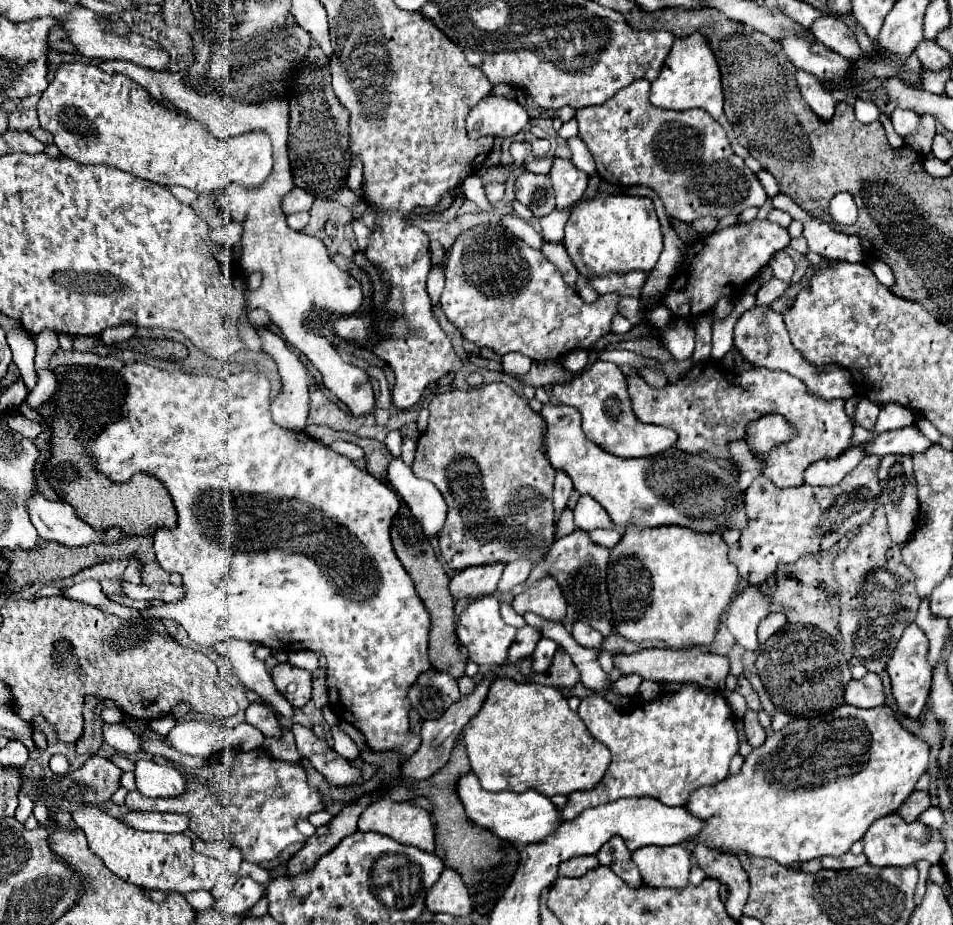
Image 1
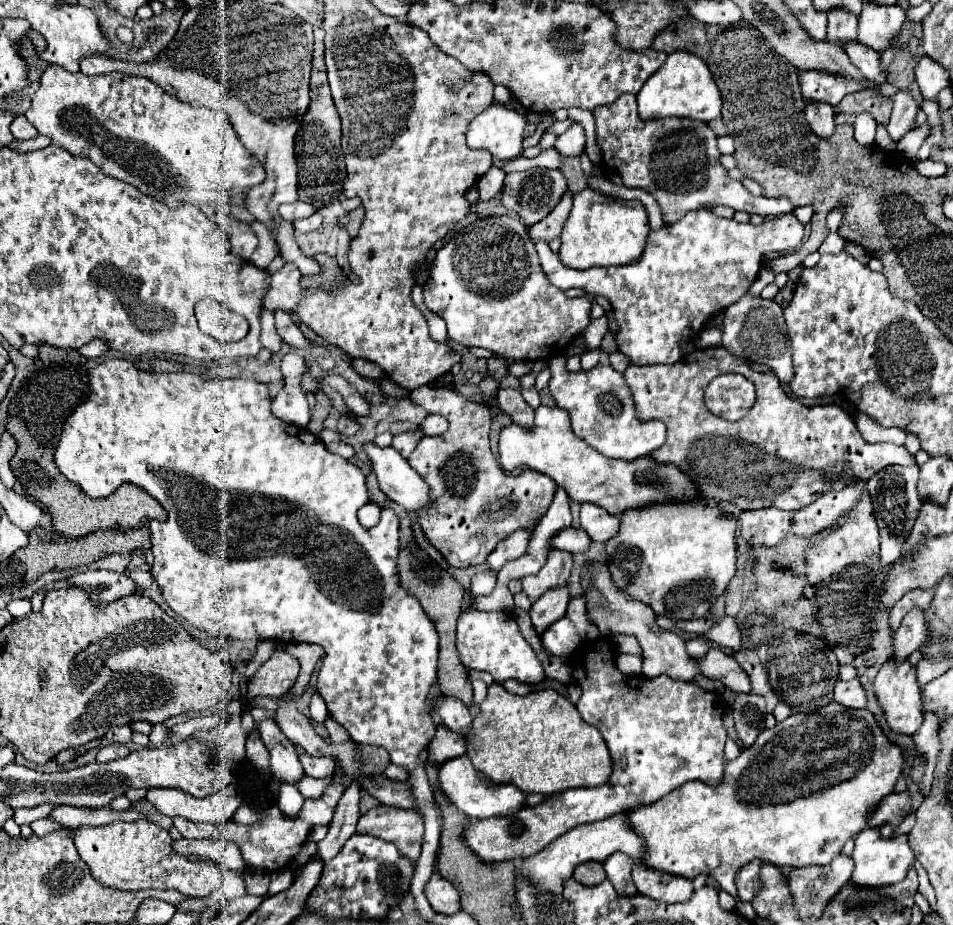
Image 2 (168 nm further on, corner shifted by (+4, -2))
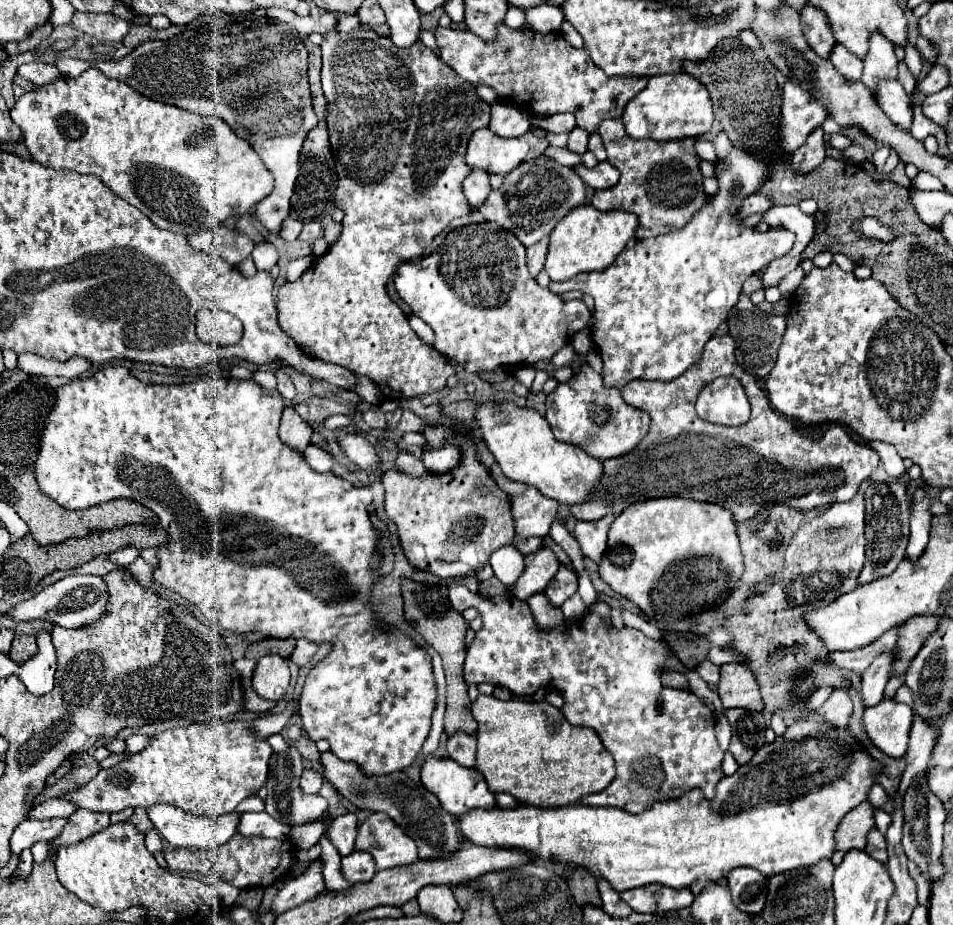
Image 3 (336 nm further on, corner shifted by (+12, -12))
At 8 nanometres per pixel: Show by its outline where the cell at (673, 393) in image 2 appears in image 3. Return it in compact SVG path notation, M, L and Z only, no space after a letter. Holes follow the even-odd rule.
M729 335L723 337L713 337L703 351L703 357L697 365L687 369L681 377L677 377L671 383L665 381L647 381L647 379L635 379L629 381L623 389L621 395L623 399L647 411L651 415L651 429L649 433L641 439L641 443L621 455L621 457L611 457L605 459L603 465L603 477L597 483L595 489L591 489L589 497L583 503L571 505L571 513L579 521L597 521L605 515L619 515L625 507L629 507L635 501L645 501L645 499L655 499L655 497L687 497L687 499L697 499L697 501L717 501L719 505L731 509L735 519L747 521L753 515L761 511L763 505L767 503L783 503L795 509L813 509L819 505L829 505L835 501L849 501L855 497L859 485L869 479L869 475L877 469L879 465L879 455L863 445L857 445L851 441L851 437L845 433L841 425L833 425L827 431L819 435L809 435L809 431L795 427L787 417L775 413L765 397L765 393L759 389L755 377L745 373L741 365L735 361L733 355L735 341ZM721 375L733 375L741 381L749 403L751 403L751 417L747 425L739 427L723 427L699 419L695 413L695 397L699 395L701 387L715 377Z

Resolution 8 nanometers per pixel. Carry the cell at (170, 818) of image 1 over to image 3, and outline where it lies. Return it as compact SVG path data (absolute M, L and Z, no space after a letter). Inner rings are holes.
M25 819L21 821L13 835L11 835L11 853L19 857L23 849L33 847L37 841L51 841L55 839L63 827L67 825L67 819Z

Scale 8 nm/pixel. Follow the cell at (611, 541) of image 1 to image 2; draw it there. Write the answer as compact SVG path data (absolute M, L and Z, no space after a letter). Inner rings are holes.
M567 527L565 531L559 531L555 539L551 539L551 545L555 549L569 553L585 553L591 547L591 543L593 543L591 537L583 529L575 529L575 527Z

